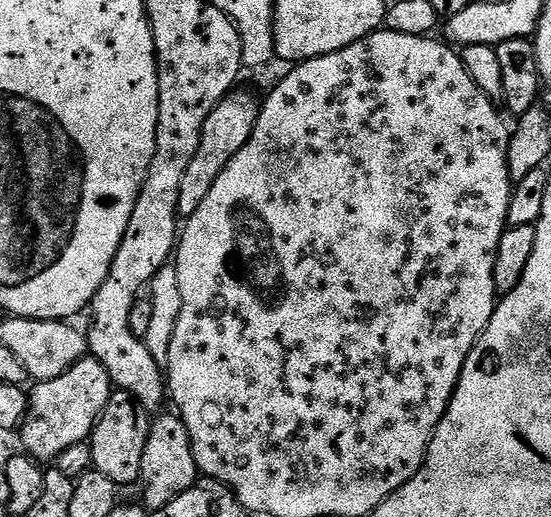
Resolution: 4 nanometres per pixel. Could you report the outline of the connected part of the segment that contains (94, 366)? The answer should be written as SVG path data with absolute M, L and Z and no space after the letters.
M90 355L69 367L65 375L38 382L34 388L35 390L30 390L27 415L23 418L18 433L23 440L22 452L40 463L54 462L56 457L69 451L69 447L87 441L99 413L105 411L105 403L109 403L113 392L107 368Z

